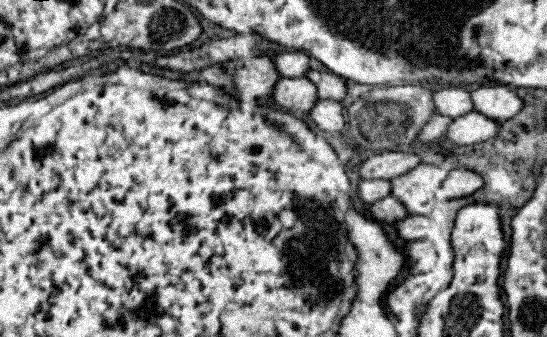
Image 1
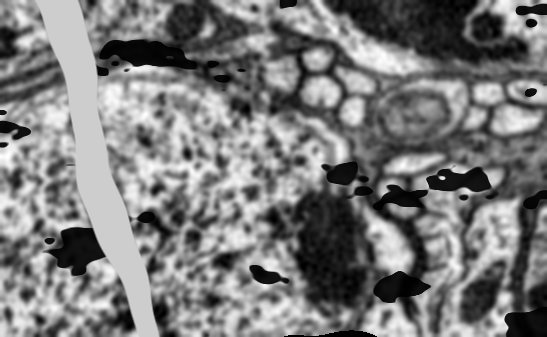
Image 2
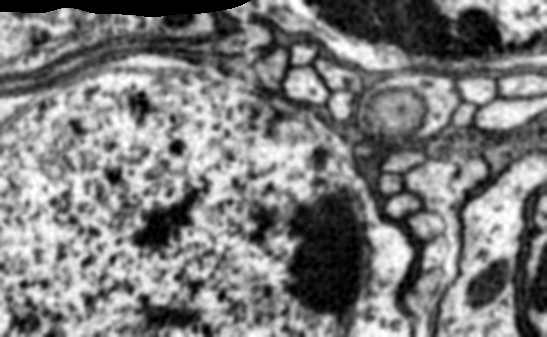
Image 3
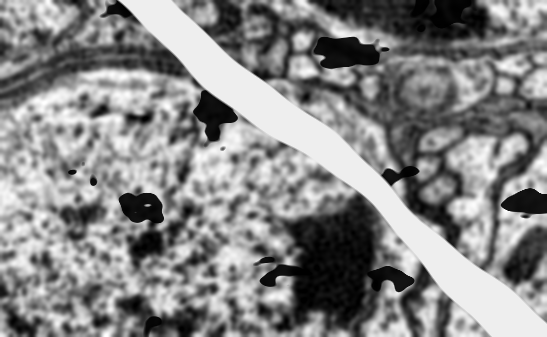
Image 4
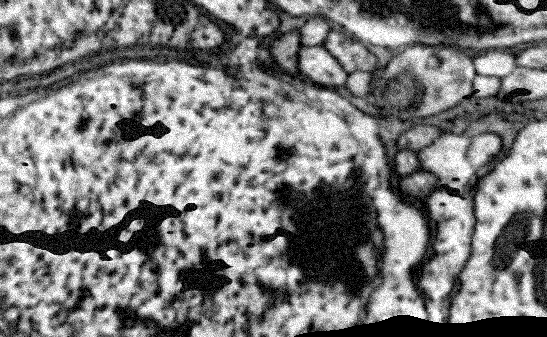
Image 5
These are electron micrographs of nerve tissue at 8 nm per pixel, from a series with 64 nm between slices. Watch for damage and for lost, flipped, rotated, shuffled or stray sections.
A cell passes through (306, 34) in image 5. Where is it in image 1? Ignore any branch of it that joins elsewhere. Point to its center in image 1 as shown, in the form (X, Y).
(289, 64)

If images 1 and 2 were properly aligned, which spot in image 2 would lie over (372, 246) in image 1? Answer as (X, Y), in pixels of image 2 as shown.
(382, 243)

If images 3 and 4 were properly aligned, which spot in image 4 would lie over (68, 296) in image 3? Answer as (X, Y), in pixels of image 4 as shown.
(66, 301)

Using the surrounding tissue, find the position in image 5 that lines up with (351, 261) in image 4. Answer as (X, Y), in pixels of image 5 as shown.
(343, 236)

